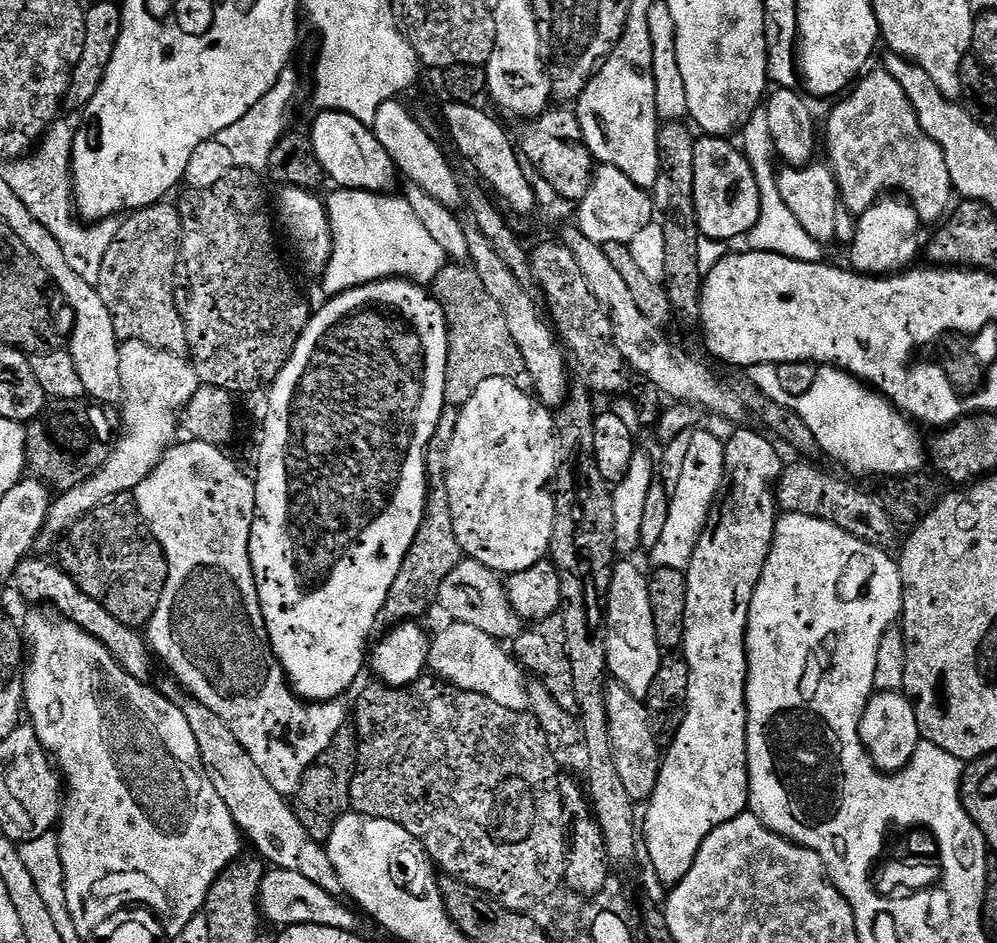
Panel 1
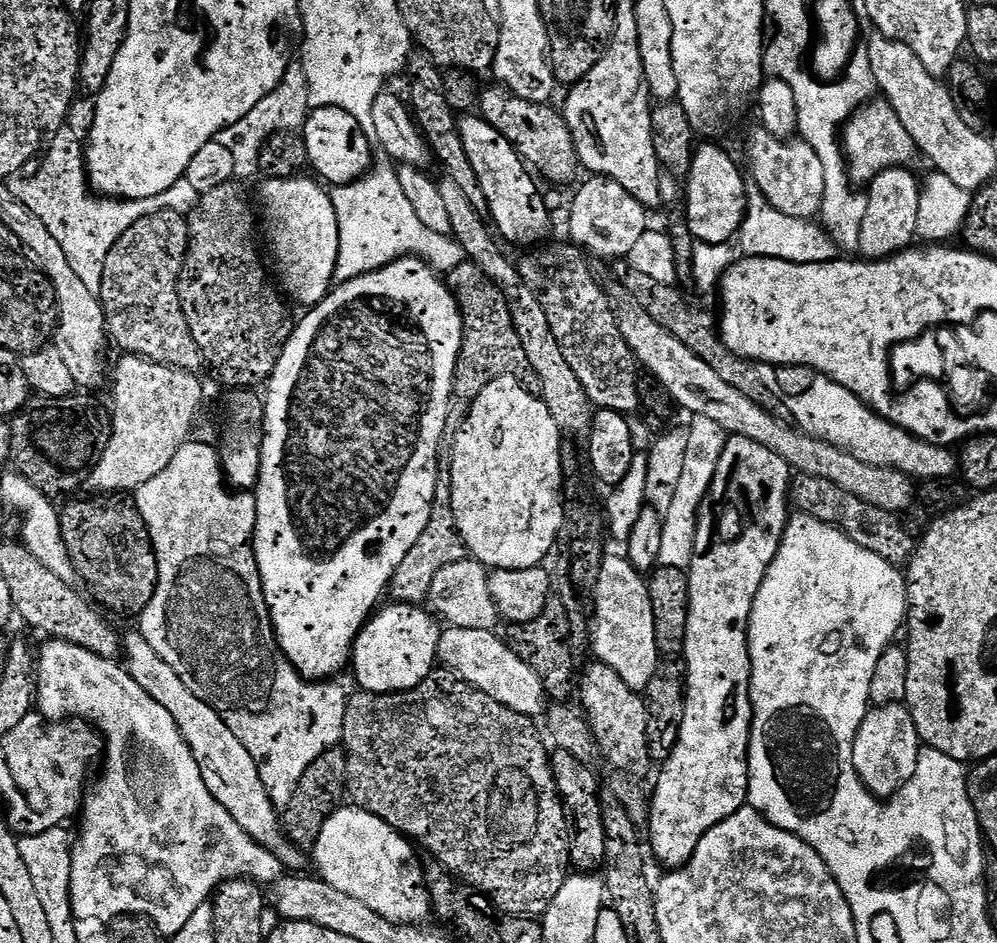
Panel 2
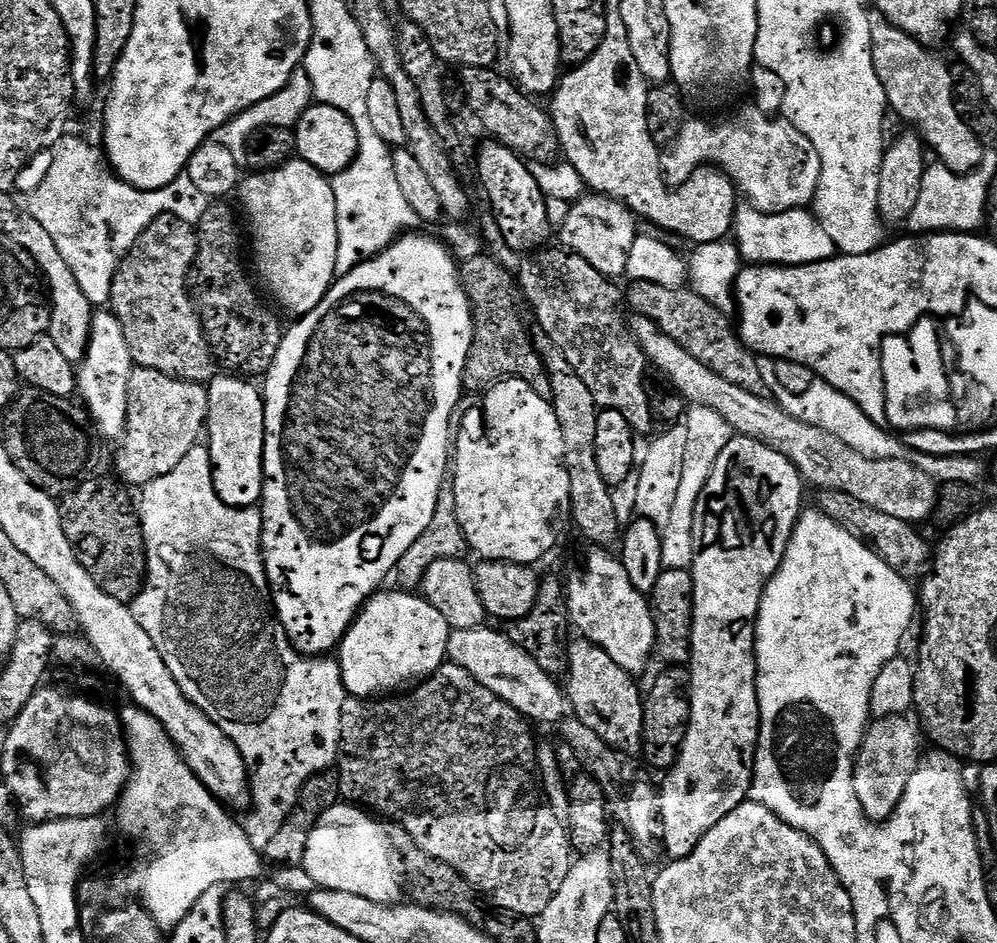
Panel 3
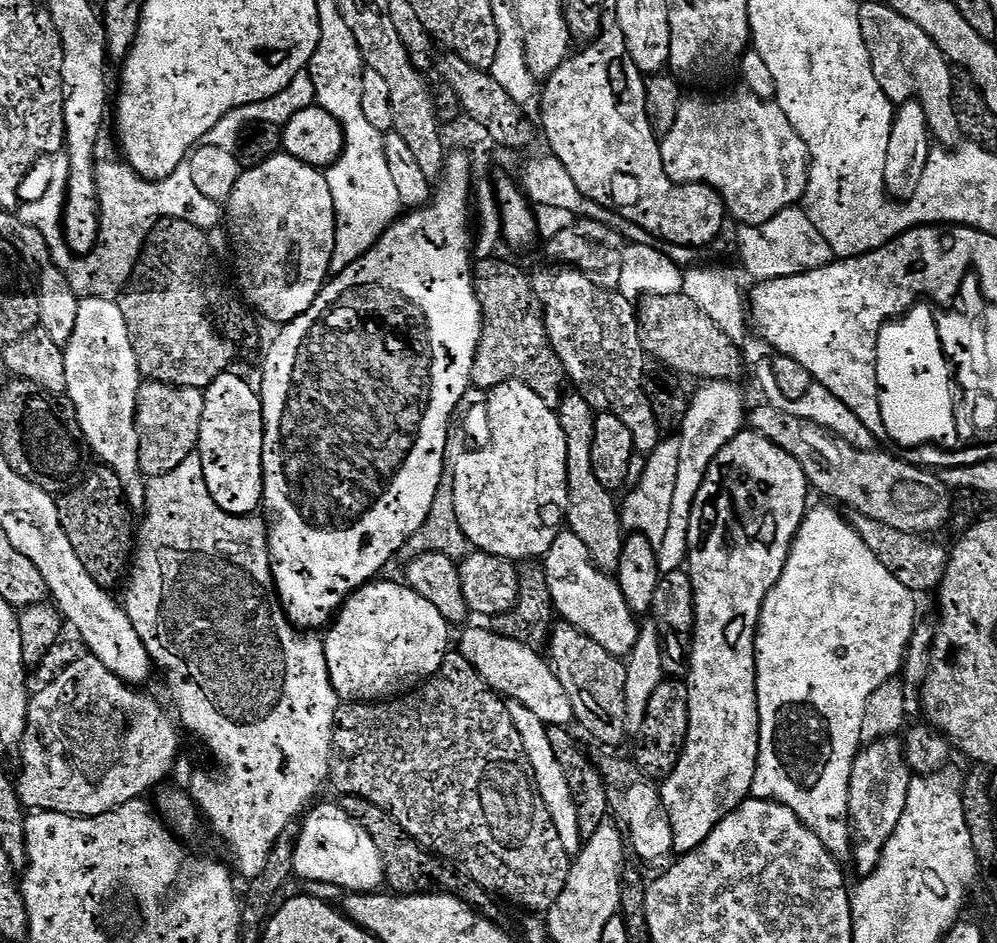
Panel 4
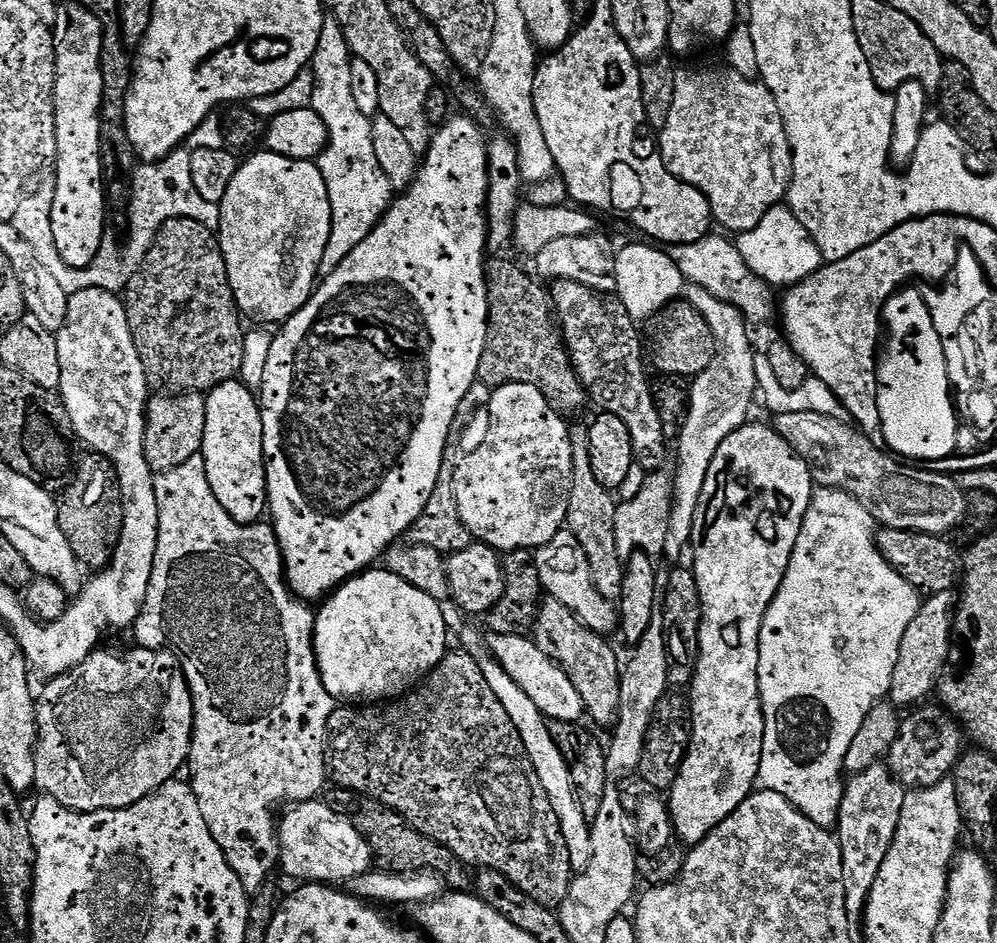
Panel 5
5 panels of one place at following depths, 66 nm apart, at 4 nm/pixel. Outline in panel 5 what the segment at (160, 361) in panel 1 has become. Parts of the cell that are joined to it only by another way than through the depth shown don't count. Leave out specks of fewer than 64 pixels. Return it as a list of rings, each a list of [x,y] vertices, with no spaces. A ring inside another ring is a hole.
[[[201,393],[153,395],[144,413],[144,449],[153,473],[169,472],[174,466],[182,466],[182,462],[199,456],[205,430],[206,402]]]

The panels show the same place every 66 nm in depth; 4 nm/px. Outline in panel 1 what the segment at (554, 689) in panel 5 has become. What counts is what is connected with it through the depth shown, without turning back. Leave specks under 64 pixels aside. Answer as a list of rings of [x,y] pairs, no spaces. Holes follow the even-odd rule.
[[[455,622],[447,626],[449,628],[442,629],[437,636],[433,635],[428,645],[428,668],[431,675],[455,688],[482,694],[498,702],[498,706],[506,706],[506,710],[529,711],[526,676],[521,665],[510,655],[509,649],[501,641],[495,640],[490,634],[482,634],[482,630],[474,626]]]

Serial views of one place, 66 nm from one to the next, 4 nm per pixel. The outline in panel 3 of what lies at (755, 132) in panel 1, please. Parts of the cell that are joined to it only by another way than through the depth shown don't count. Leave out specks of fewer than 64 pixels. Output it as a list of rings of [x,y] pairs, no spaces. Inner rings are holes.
[[[748,206],[737,211],[734,225],[734,243],[740,249],[741,257],[749,265],[754,264],[813,264],[830,260],[837,255],[830,234],[822,230],[815,215],[808,210],[795,212],[758,212]]]

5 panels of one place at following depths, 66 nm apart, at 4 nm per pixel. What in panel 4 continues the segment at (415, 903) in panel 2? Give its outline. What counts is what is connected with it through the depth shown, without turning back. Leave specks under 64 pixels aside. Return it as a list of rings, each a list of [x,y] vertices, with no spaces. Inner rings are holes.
[[[339,803],[319,804],[303,817],[304,825],[299,825],[296,849],[292,855],[293,873],[304,880],[317,880],[326,886],[332,887],[333,884],[336,888],[348,888],[344,890],[349,893],[377,891],[385,883],[386,875],[382,854],[378,854],[374,838],[370,838],[364,827],[353,816],[346,814]]]

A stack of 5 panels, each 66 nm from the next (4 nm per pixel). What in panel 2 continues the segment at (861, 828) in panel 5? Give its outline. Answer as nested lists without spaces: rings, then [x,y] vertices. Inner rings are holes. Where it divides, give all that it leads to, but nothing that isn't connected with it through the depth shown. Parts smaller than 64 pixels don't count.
[[[903,703],[872,706],[854,738],[854,770],[873,796],[889,798],[913,777],[921,749],[914,718]]]

